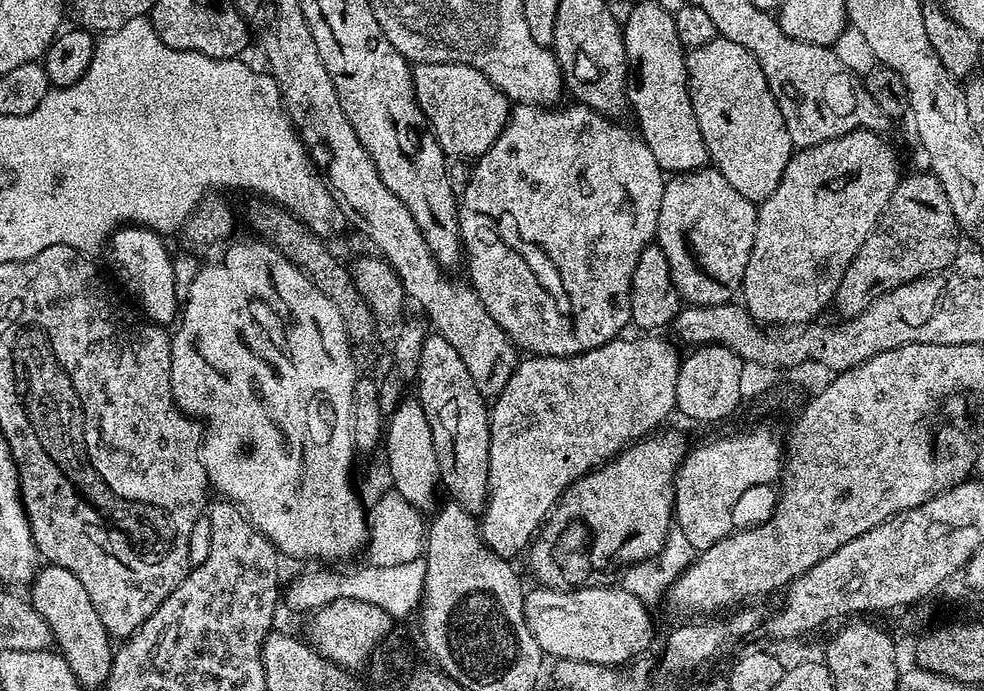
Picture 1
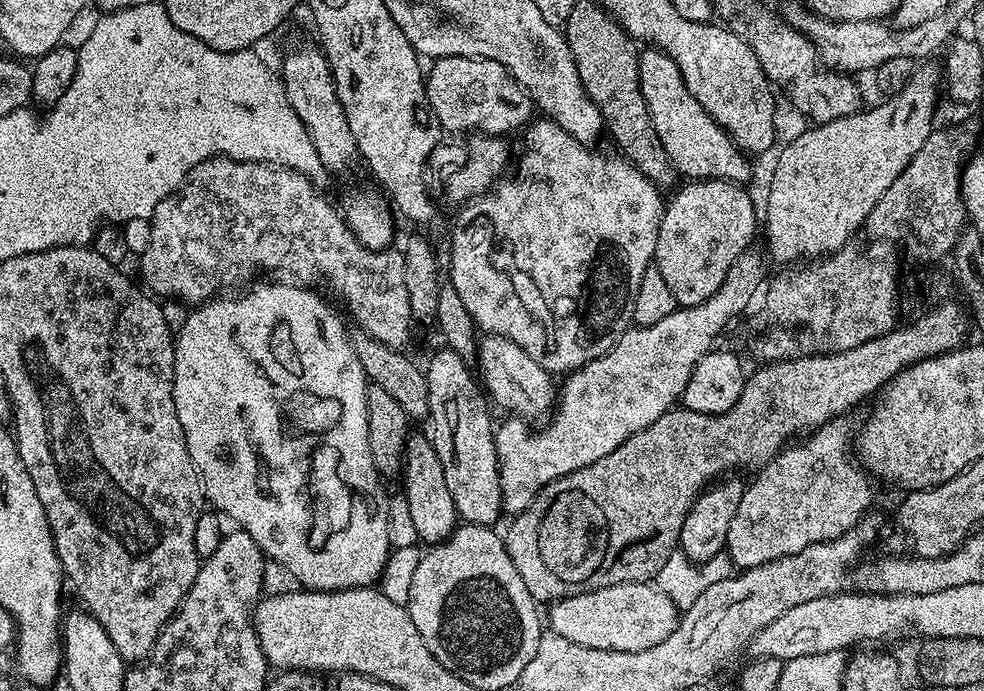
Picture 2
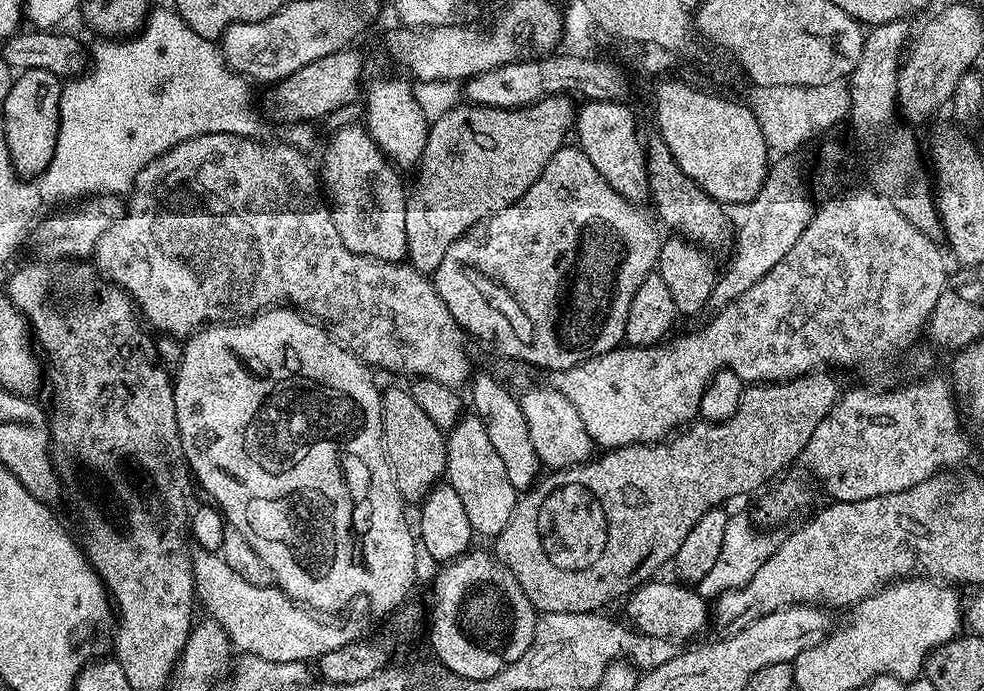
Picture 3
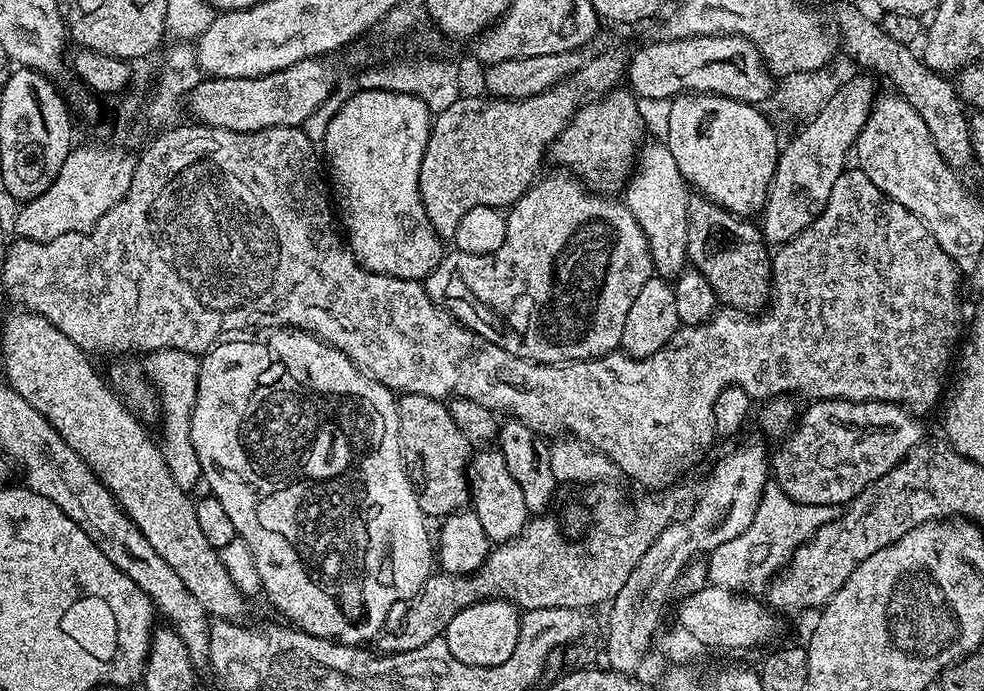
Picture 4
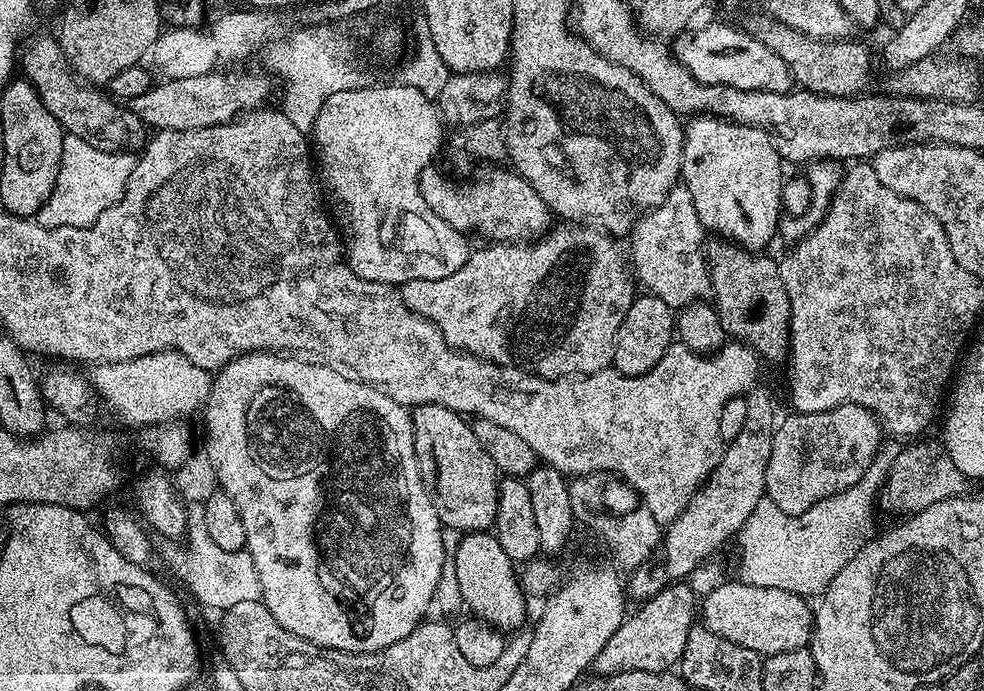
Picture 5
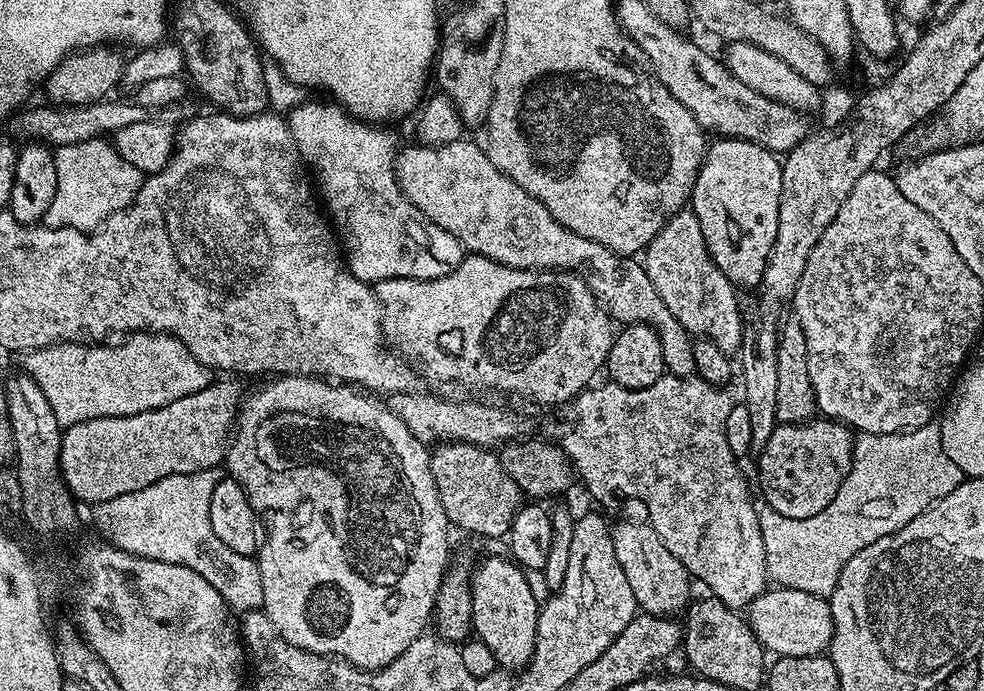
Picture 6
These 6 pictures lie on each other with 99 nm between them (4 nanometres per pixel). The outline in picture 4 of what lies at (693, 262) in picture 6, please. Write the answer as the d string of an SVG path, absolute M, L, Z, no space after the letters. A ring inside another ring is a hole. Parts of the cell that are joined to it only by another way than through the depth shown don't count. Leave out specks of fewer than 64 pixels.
M667 143L647 145L648 157L643 157L638 171L633 179L629 180L623 193L623 203L627 204L630 214L638 222L638 226L646 236L652 267L655 275L660 278L676 278L685 271L688 259L688 202L690 199L690 185L684 175L678 170L674 162L674 154L670 154Z

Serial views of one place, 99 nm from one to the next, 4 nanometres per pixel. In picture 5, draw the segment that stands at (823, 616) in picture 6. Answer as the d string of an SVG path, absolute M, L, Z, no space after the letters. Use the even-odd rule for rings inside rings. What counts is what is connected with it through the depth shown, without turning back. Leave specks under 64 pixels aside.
M732 578L729 584L718 585L705 600L704 597L702 600L702 623L707 628L738 646L754 650L761 658L782 654L786 650L808 648L812 639L813 615L813 605L805 597L786 590L770 590L770 586L741 584L736 578Z

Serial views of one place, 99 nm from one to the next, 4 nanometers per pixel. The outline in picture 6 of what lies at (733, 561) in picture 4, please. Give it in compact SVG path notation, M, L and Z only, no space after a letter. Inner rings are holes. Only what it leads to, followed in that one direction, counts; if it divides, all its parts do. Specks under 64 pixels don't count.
M935 423L915 428L913 432L857 435L852 446L850 474L846 474L842 486L838 486L838 494L834 494L822 514L814 514L814 518L786 518L767 506L759 509L769 581L781 588L831 597L842 566L858 550L902 530L906 522L946 498L961 479L958 466L942 450L940 429Z

